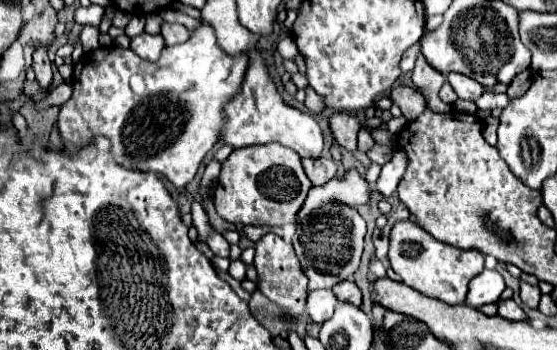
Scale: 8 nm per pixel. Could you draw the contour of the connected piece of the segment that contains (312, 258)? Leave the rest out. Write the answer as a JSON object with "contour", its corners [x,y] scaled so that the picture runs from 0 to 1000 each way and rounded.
{"contour":[[[585,580],[553,614],[528,666],[528,717],[553,791],[553,831],[596,826],[603,809],[628,797],[646,757],[650,700],[657,671],[657,631],[636,591],[610,580]]]}

